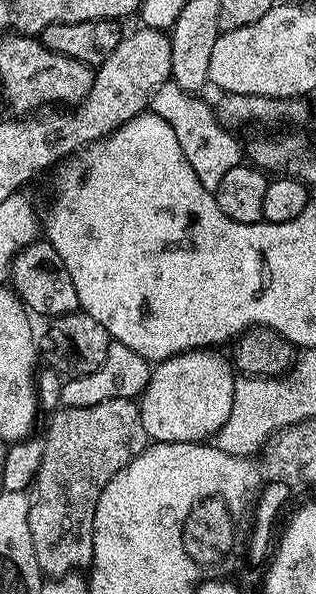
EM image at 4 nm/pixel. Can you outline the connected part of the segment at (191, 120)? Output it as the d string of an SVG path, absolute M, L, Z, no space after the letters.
M170 80L150 99L150 109L154 115L162 117L168 125L172 126L193 173L206 189L214 191L229 170L241 166L244 151L241 142L238 143L230 136L233 134L230 134L219 122L211 104L209 107L198 98L200 97L181 89L174 80Z

